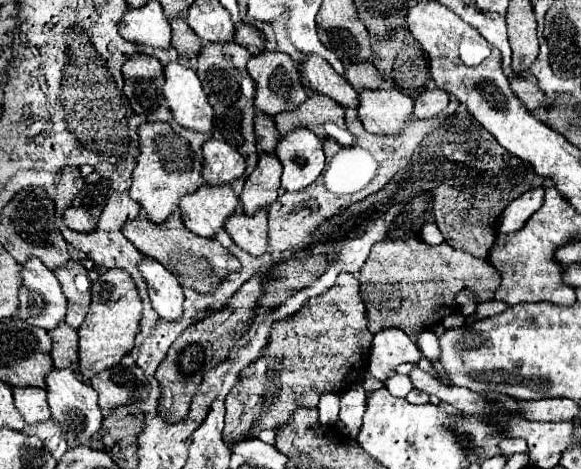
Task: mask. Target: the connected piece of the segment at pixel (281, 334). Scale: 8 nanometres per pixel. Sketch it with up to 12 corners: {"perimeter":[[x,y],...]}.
{"perimeter":[[354,275],[272,327],[224,441],[290,423],[368,369]]}

